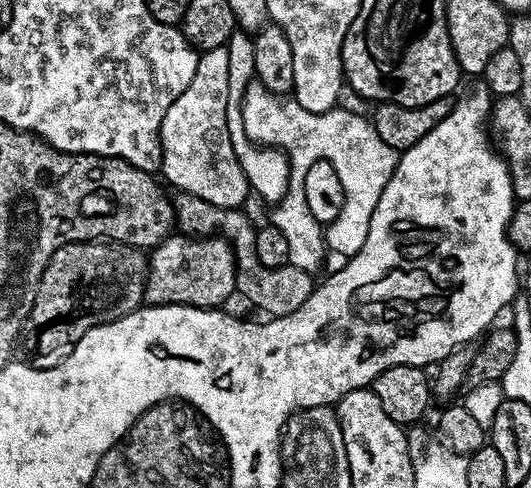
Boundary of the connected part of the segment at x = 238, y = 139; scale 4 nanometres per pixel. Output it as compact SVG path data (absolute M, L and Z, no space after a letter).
M238 29L231 33L227 44L227 133L231 137L231 145L235 149L235 157L243 169L243 173L249 182L250 192L254 196L266 199L269 205L281 200L289 184L289 157L284 151L276 146L261 148L260 142L251 138L250 132L243 129L243 109L241 108L241 98L245 95L245 90L249 84L254 82L255 76L255 49L252 38L246 32Z

